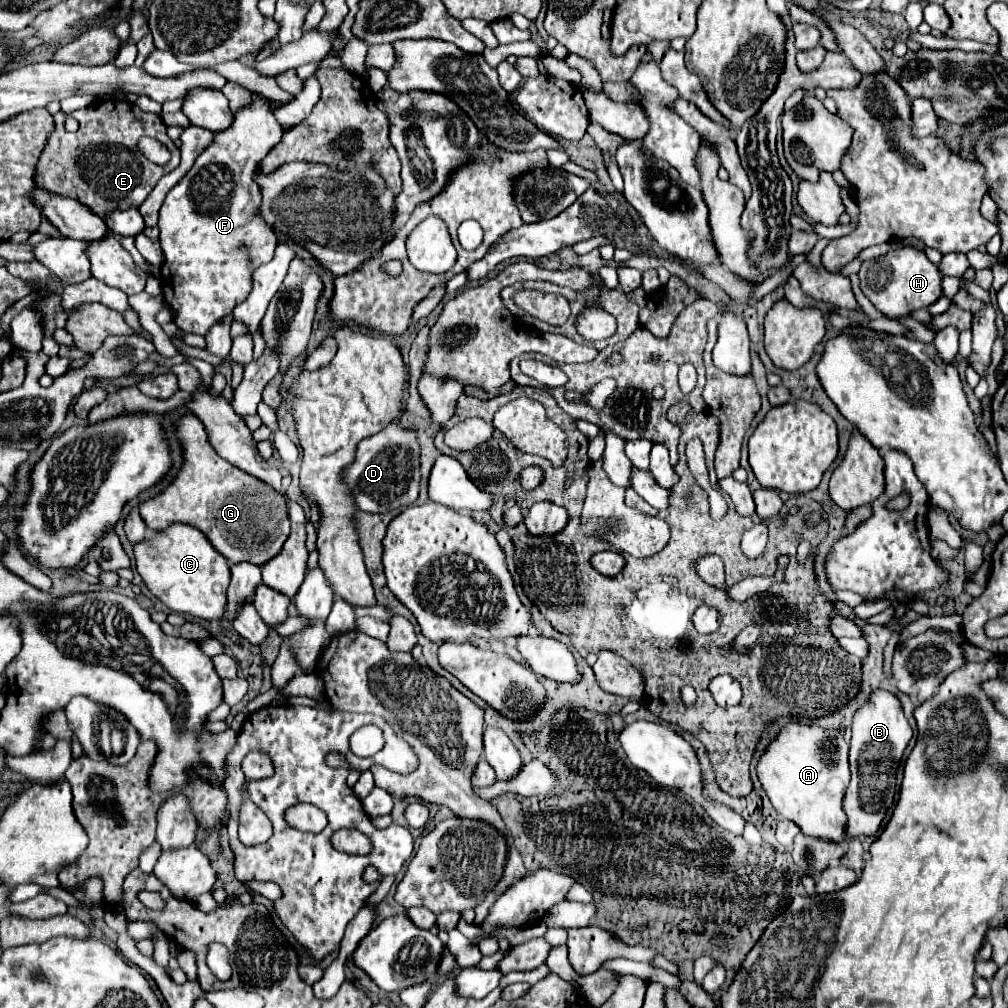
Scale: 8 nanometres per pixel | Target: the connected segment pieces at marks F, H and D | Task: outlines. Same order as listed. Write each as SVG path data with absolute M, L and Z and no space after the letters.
M252 93L252 103L238 109L234 129L226 129L226 133L214 137L212 145L196 157L190 171L170 189L162 203L158 221L164 251L164 263L160 267L162 291L166 303L174 311L174 321L186 333L206 335L216 321L232 313L250 293L250 271L268 263L274 255L276 235L260 215L262 193L254 177L260 173L260 161L278 145L282 131L282 125L274 117L272 103Z
M904 247L890 251L878 259L864 261L860 269L860 289L872 301L872 305L890 319L908 317L912 311L926 309L942 295L942 275L938 267L928 261L924 251L916 247Z
M398 421L384 427L374 437L366 437L358 445L358 453L352 465L344 471L346 483L358 507L366 513L388 513L412 505L420 493L420 445L416 431L402 427Z

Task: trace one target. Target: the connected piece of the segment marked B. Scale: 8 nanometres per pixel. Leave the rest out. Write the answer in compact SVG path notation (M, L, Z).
M888 691L872 693L870 701L860 707L852 721L850 737L850 785L844 795L844 811L848 815L848 837L876 835L886 811L894 803L896 769L902 753L912 737L912 729L902 713L900 701Z

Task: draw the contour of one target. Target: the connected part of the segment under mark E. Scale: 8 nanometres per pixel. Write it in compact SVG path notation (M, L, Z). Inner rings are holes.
M100 99L86 109L74 111L72 117L80 123L80 129L76 133L68 133L64 129L66 115L62 111L54 115L56 129L50 135L50 141L46 143L46 149L42 151L42 157L38 161L36 183L44 185L60 197L80 201L100 217L114 209L140 207L158 183L158 179L176 169L180 163L180 149L166 135L166 125L162 117L154 113L144 113L134 103ZM142 135L162 141L172 153L172 159L166 165L150 163L136 147Z

